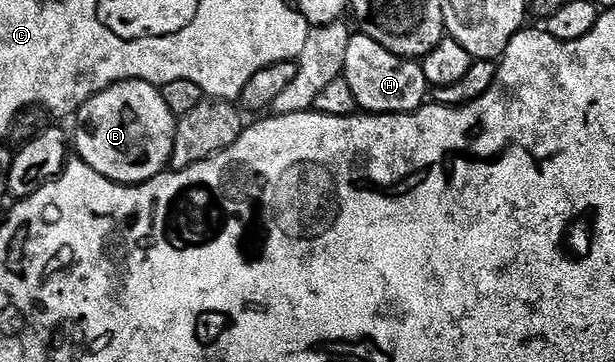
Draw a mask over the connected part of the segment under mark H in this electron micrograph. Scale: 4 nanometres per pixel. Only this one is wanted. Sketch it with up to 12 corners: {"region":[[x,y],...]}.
{"region":[[359,31],[343,76],[368,115],[414,113],[430,97],[419,60]]}

